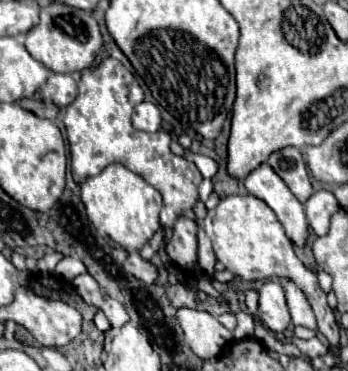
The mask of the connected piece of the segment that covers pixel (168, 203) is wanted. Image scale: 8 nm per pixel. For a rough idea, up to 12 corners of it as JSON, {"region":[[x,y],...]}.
{"region":[[114,57],[82,71],[64,117],[72,177],[122,163],[162,193],[170,261],[198,277],[192,205],[202,175],[144,133]]}

